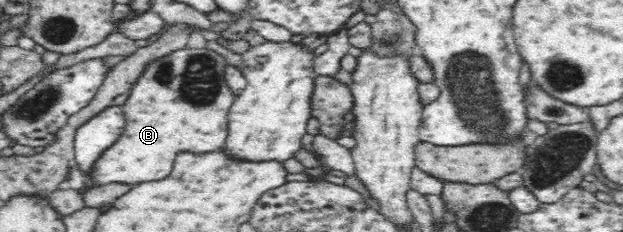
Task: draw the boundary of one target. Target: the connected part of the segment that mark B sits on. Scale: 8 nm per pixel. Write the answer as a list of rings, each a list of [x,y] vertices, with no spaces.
[[[180,48],[159,58],[145,69],[129,90],[129,97],[122,105],[126,120],[125,133],[99,156],[91,178],[97,184],[125,183],[135,185],[147,180],[161,180],[171,172],[175,152],[211,152],[225,146],[228,138],[228,112],[234,94],[225,80],[227,62],[211,48]]]

